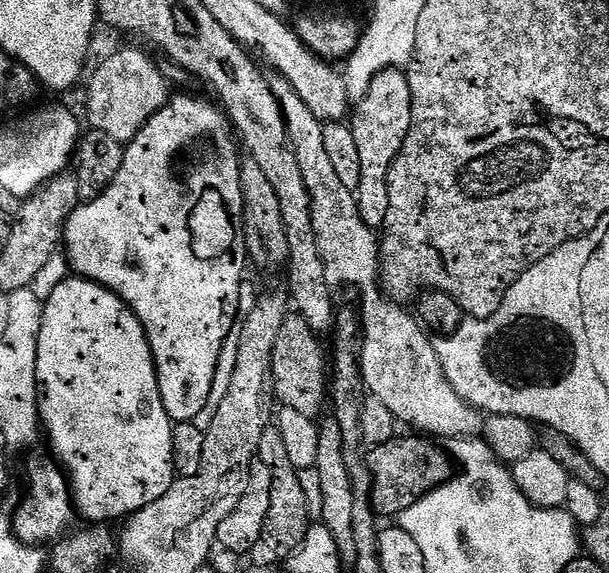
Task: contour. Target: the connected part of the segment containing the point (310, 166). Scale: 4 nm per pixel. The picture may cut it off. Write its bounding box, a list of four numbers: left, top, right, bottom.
[269,76,482,439]

